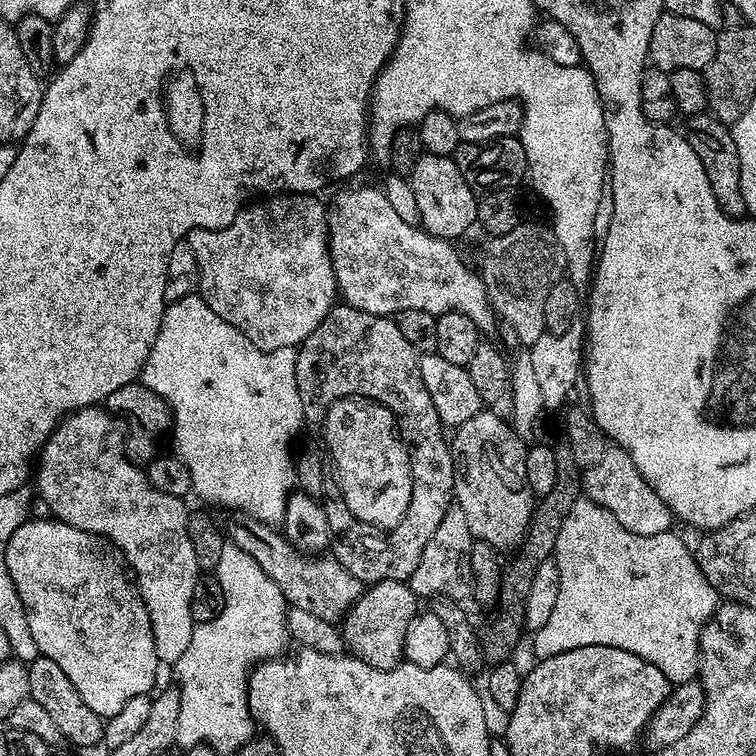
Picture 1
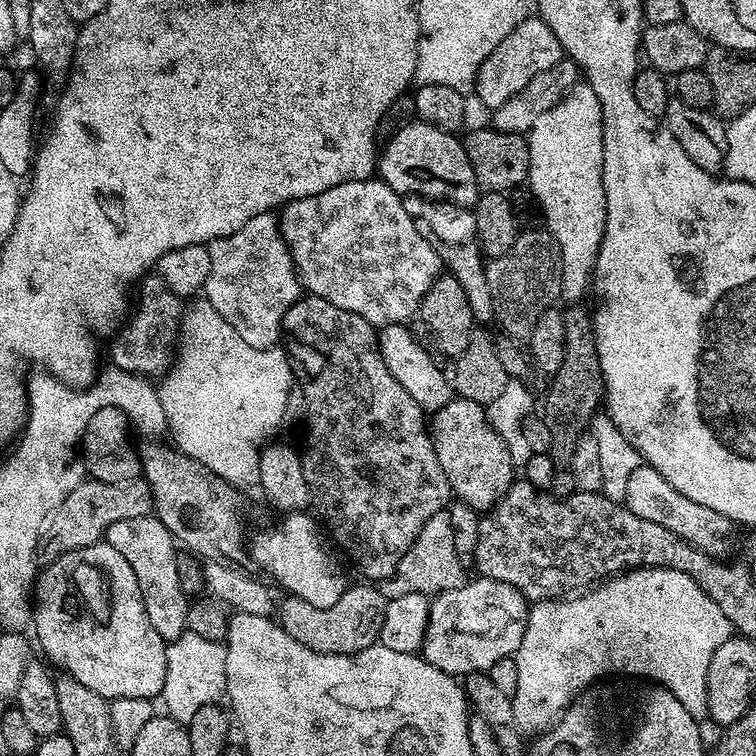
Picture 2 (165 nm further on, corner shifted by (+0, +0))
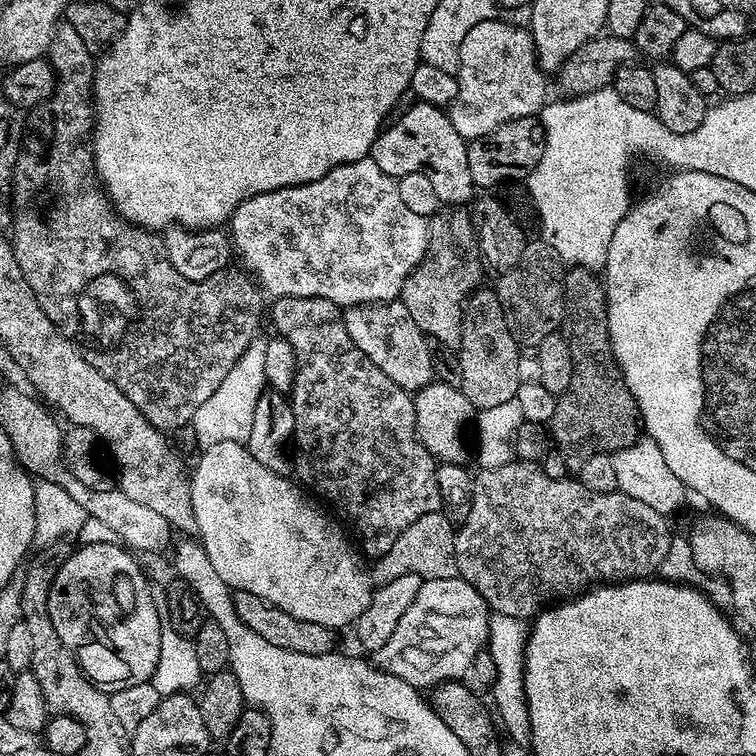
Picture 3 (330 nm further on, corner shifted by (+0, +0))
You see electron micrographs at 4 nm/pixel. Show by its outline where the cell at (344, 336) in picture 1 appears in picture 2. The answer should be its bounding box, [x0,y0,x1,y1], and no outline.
[282,294,454,581]

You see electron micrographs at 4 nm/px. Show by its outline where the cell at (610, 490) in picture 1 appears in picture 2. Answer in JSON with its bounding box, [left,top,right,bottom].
[623,466,733,558]

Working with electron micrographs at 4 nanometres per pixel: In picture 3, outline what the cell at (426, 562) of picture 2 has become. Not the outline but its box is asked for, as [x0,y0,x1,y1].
[370,511,457,586]

